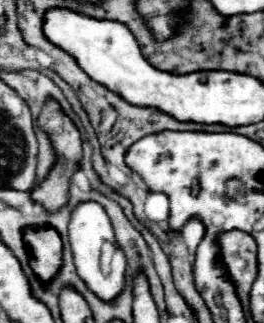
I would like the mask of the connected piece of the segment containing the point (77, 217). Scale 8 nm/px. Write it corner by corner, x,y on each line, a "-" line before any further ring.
81,202
75,206
69,222
69,242
75,258
75,266
79,276
87,282
87,286
105,302
111,302
123,290
123,278
115,274
103,274
101,270
101,246
105,242
113,242
113,228
109,222
107,212
97,202

